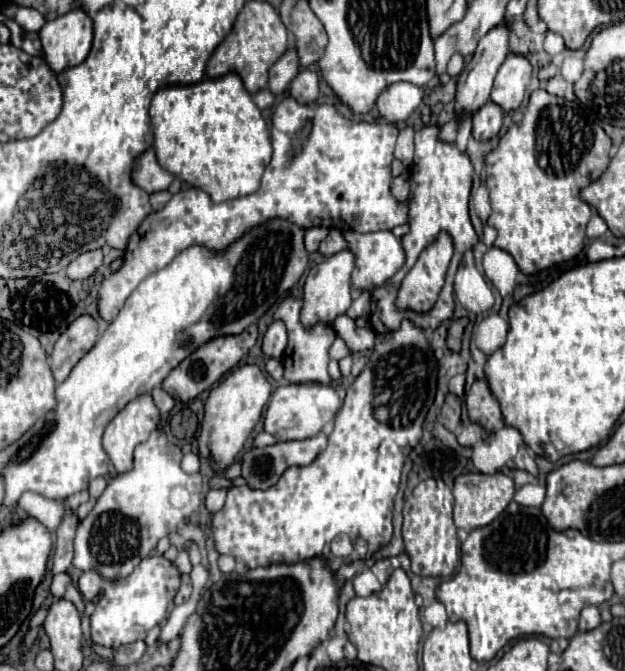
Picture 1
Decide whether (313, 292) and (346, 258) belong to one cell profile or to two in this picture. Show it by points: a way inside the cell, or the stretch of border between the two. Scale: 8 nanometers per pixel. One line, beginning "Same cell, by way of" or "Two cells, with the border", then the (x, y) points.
Same cell, by way of (328, 268)

